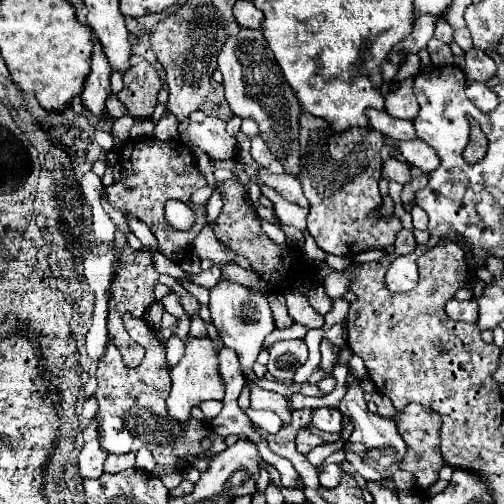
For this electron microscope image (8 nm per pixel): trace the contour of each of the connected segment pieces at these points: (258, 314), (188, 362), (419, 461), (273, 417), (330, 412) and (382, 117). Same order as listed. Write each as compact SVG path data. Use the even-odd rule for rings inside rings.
M220 280L210 290L210 312L212 312L212 320L216 324L216 330L222 338L222 342L238 354L242 372L250 370L264 344L264 338L276 328L268 302L266 302L266 296L250 292L246 286L232 284L228 280Z
M188 338L186 342L186 354L184 358L172 368L172 390L166 400L168 404L168 414L184 424L191 417L191 410L194 406L206 400L222 400L224 397L224 386L218 378L218 356L212 350L212 344L208 338L196 340Z
M408 404L404 412L398 412L396 416L398 432L406 442L406 456L400 462L402 470L408 470L416 478L416 488L424 490L430 484L438 480L438 472L442 466L446 466L442 452L440 452L440 426L442 426L442 416L436 414L434 410L420 406L420 404Z
M250 407L246 410L246 414L254 420L256 426L260 426L266 432L278 432L282 428L282 420L278 418L276 412L270 412L270 410L255 410Z
M318 408L314 410L314 418L312 418L312 426L316 426L318 430L324 432L342 432L342 412L336 408Z
M368 110L368 118L372 128L376 128L392 140L416 140L416 130L410 120L396 120L380 110Z

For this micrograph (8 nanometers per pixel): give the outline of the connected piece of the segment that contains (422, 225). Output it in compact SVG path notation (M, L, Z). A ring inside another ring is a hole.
M414 206L414 208L410 210L410 214L412 214L412 218L414 218L414 228L416 228L416 230L426 230L426 228L428 228L428 214L426 214L420 206Z

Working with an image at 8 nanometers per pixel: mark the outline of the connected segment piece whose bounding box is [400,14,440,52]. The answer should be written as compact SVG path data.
M424 14L416 20L414 30L410 32L410 36L400 42L400 50L408 50L408 52L418 52L422 48L426 48L426 44L434 38L434 28L436 22L440 20L440 16L436 14Z

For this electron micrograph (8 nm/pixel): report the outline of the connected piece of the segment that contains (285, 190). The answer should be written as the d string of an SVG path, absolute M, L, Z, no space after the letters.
M264 168L258 170L256 176L258 176L264 184L268 184L270 188L274 188L282 198L286 198L286 200L290 200L290 202L294 202L294 204L310 210L310 204L308 204L308 200L302 196L302 186L300 186L300 182L298 182L296 176L290 176L290 174L270 174L270 172L264 170Z

